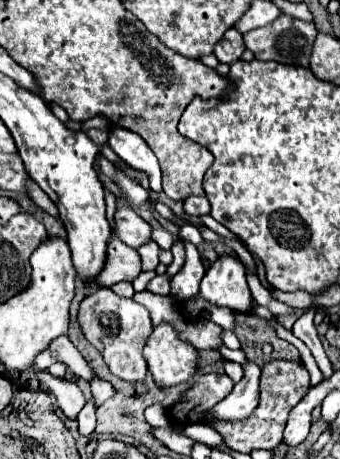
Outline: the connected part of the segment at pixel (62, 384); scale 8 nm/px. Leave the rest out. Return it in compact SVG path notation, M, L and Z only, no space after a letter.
M32 368L38 382L48 388L56 400L58 400L58 406L62 408L62 412L68 416L68 418L76 418L78 412L84 408L86 404L86 398L82 396L80 388L76 386L76 382L68 380L68 378L60 378L60 376L52 376L48 370L40 370L40 368Z

